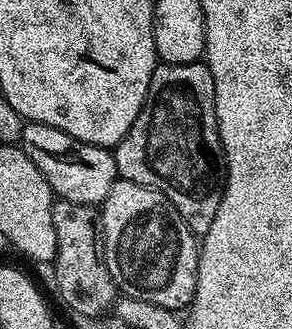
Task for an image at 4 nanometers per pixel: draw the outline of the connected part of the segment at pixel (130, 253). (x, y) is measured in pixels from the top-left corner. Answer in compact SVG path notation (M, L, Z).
M116 179L101 205L101 243L105 266L122 295L172 310L190 305L199 269L197 237L157 190L132 180Z

